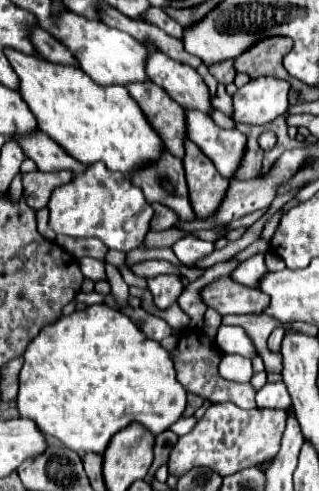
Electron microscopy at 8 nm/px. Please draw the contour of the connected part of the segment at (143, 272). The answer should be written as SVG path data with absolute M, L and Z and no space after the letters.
M144 261L144 263L138 263L134 267L130 267L138 277L150 277L150 275L156 275L156 273L174 273L174 275L182 275L180 269L176 265L172 265L170 261Z

